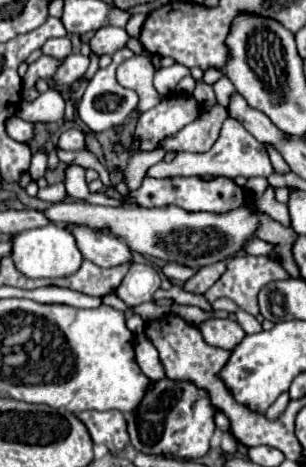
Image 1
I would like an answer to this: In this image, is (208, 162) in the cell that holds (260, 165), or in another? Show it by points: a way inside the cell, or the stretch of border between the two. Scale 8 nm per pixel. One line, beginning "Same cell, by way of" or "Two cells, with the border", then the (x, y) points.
Same cell, by way of (229, 165)

